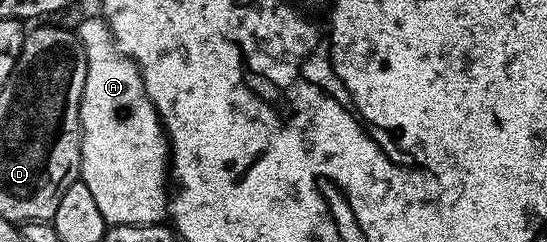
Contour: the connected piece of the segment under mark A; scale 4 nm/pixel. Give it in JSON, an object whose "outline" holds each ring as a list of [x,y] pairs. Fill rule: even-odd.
{"outline":[[[103,17],[88,18],[78,29],[88,67],[80,101],[80,178],[90,188],[105,223],[113,226],[155,226],[165,221],[170,210],[170,147],[168,136],[148,98],[140,70],[112,39]]]}

